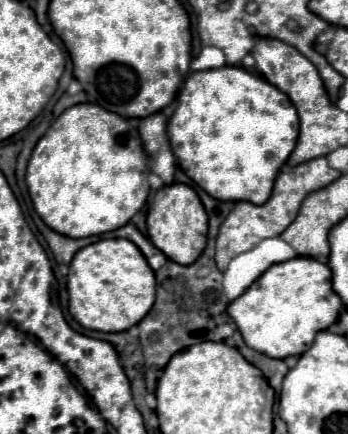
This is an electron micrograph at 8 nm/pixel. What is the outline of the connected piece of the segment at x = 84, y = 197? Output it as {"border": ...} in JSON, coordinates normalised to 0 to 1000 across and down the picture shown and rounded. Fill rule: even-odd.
{"border":[[[267,237],[187,251],[101,334],[78,380],[78,431],[101,486],[164,537],[193,546],[261,546],[353,523],[422,463],[428,385],[394,297],[353,270]]]}

